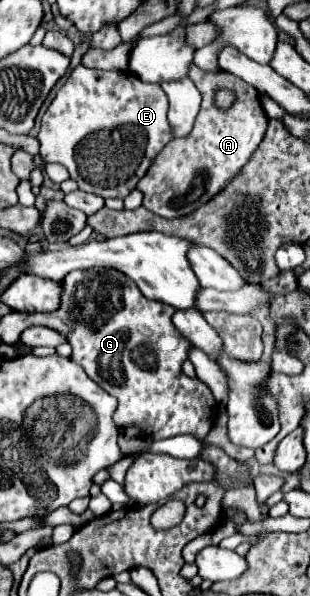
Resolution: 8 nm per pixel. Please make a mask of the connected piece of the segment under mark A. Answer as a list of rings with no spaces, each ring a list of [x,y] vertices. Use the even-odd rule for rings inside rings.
[[[195,66],[189,78],[195,82],[197,90],[203,96],[195,126],[189,136],[175,138],[159,152],[155,162],[147,170],[147,176],[137,184],[137,188],[145,194],[143,206],[167,220],[193,214],[197,208],[213,200],[249,162],[249,158],[261,144],[269,122],[259,102],[259,92],[253,90],[253,86],[245,86],[245,82],[241,82],[239,78],[233,78],[227,72],[205,74]],[[219,88],[235,92],[235,102],[227,110],[221,110],[215,104],[215,92]]]

